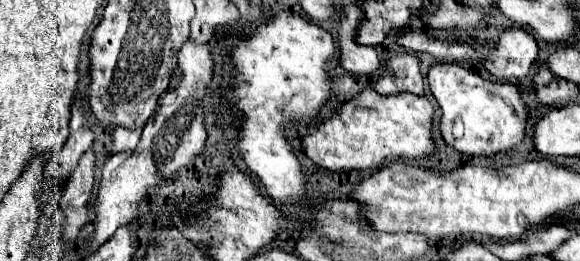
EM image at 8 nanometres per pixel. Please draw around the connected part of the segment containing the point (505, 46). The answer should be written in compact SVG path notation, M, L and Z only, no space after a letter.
M508 29L500 35L494 53L484 59L484 67L498 79L524 79L536 59L536 39L524 29Z

